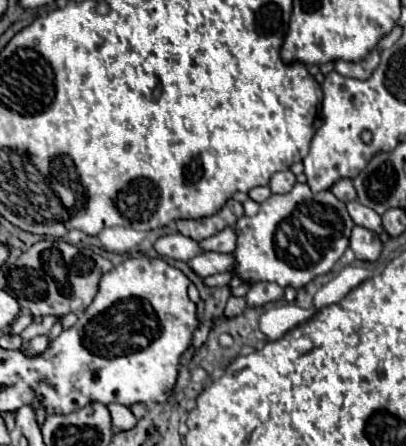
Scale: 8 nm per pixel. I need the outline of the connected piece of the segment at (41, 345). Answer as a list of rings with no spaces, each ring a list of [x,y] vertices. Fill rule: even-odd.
[[[48,334],[46,336],[36,336],[30,342],[24,342],[20,350],[24,354],[28,354],[28,356],[36,356],[36,354],[42,354],[48,348],[48,342],[50,342],[50,336]]]

